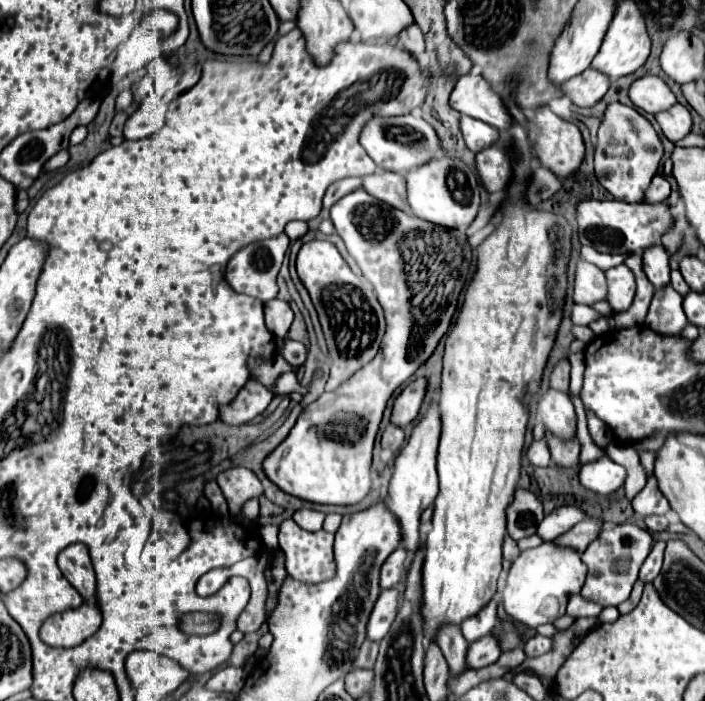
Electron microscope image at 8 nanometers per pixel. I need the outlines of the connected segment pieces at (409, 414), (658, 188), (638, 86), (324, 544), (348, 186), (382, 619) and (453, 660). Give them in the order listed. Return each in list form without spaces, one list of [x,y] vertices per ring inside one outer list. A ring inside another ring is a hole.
[[[419,377],[413,383],[409,383],[401,391],[401,395],[395,399],[393,413],[391,413],[391,423],[399,425],[399,427],[411,425],[419,415],[425,391],[427,391],[427,379],[425,377]]]
[[[655,175],[649,185],[649,191],[645,193],[645,199],[649,199],[649,203],[663,203],[669,197],[669,191],[669,181],[663,175]]]
[[[651,75],[633,81],[627,95],[629,95],[633,107],[643,113],[657,113],[657,111],[669,109],[673,103],[677,103],[677,99],[671,93],[671,89],[667,87],[667,83],[659,77],[651,77]]]
[[[293,519],[281,523],[281,549],[287,555],[287,573],[301,583],[321,583],[335,575],[333,533],[309,533]]]
[[[347,177],[347,179],[341,179],[341,181],[333,183],[333,185],[327,189],[327,193],[325,193],[321,217],[327,217],[331,205],[337,203],[341,197],[345,197],[347,193],[351,193],[351,191],[357,189],[357,187],[361,187],[361,179],[359,179],[359,177]]]
[[[397,589],[381,591],[381,595],[375,601],[375,607],[369,615],[369,623],[367,623],[367,639],[369,641],[379,643],[389,633],[389,627],[397,615],[397,609],[399,609]]]
[[[445,627],[445,631],[441,631],[441,639],[437,641],[441,647],[443,657],[447,659],[449,665],[449,675],[451,677],[459,677],[461,673],[467,671],[467,649],[469,643],[465,643],[465,637],[461,635],[459,627]]]

